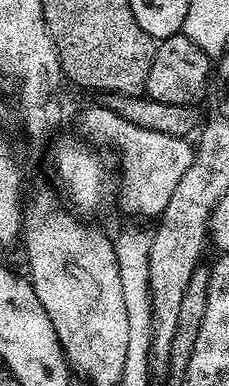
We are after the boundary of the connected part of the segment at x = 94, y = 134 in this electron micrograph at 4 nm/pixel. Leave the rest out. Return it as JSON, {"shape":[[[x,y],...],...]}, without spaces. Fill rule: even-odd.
{"shape":[[[97,103],[94,109],[89,109],[82,115],[81,133],[80,136],[90,142],[110,145],[121,160],[121,177],[119,173],[115,205],[117,201],[118,207],[129,217],[160,218],[175,187],[179,187],[179,179],[183,179],[187,167],[191,167],[194,146],[188,145],[190,142],[186,138],[139,127],[139,123],[131,123],[123,119],[123,115],[115,115],[115,111],[108,109],[104,103]]]}

